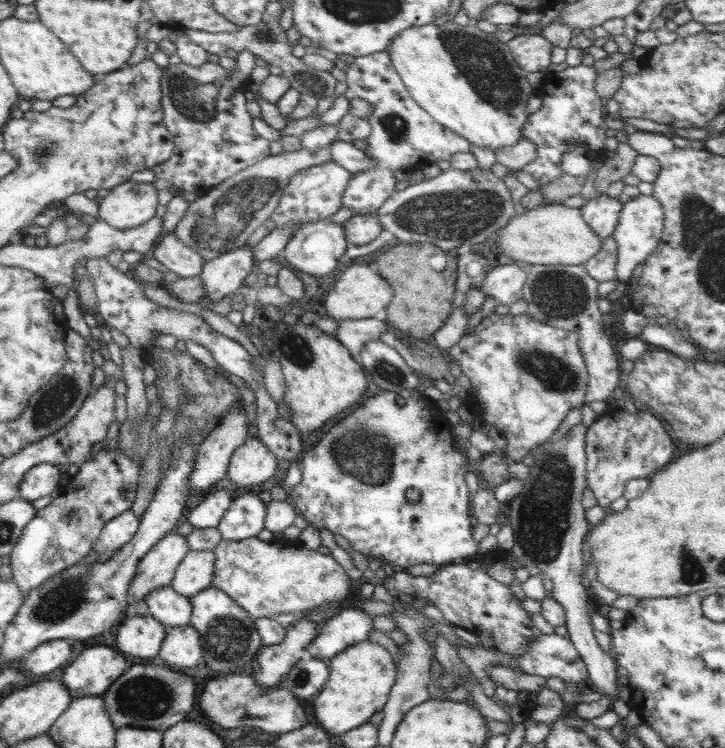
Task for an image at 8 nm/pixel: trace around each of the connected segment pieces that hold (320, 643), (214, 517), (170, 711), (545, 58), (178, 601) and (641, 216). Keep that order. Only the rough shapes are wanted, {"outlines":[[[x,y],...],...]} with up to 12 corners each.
{"outlines":[[[343,607],[320,626],[306,650],[329,661],[368,640],[372,618]],[[224,489],[207,493],[184,520],[217,528],[232,499]],[[134,664],[102,696],[114,728],[163,732],[196,702],[192,678]],[[541,34],[507,42],[518,67],[546,72],[553,45]],[[172,586],[152,590],[149,614],[167,628],[187,626],[192,604]],[[640,194],[623,204],[611,234],[616,274],[627,283],[656,250],[663,208]]]}

